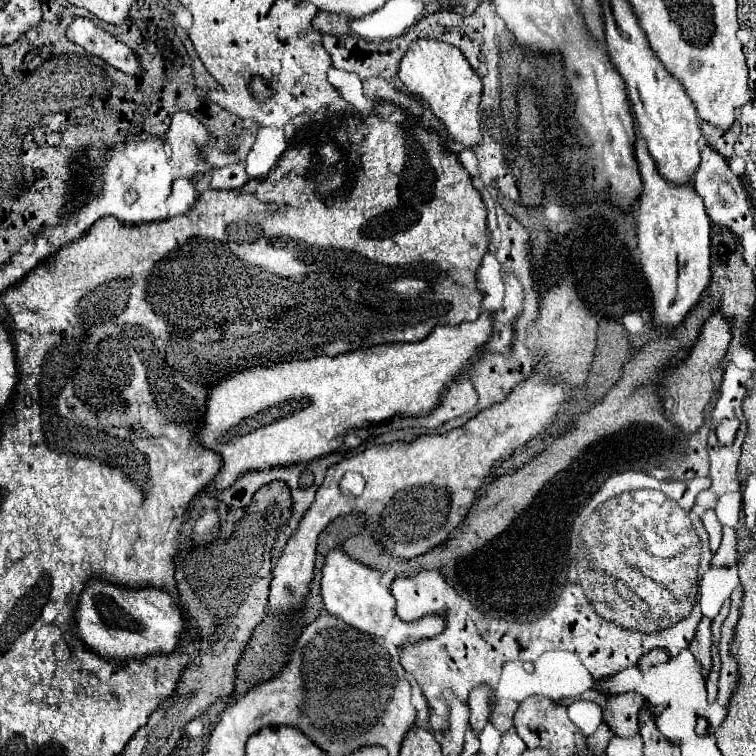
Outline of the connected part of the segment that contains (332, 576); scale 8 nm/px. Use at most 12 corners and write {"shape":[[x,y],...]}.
{"shape":[[336,548],[322,568],[326,612],[386,636],[396,618],[380,572]]}

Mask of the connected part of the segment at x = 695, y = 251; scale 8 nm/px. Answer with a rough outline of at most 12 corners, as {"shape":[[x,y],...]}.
{"shape":[[640,132],[638,250],[654,326],[710,280],[710,218],[660,176]]}

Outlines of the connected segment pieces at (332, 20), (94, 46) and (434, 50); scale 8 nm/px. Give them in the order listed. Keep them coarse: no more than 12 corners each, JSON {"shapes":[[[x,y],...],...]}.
{"shapes":[[[318,12],[314,28],[324,34],[350,34],[344,14]],[[88,18],[66,38],[124,74],[142,68],[136,54]],[[410,44],[400,80],[464,146],[482,142],[482,80],[460,48]]]}

